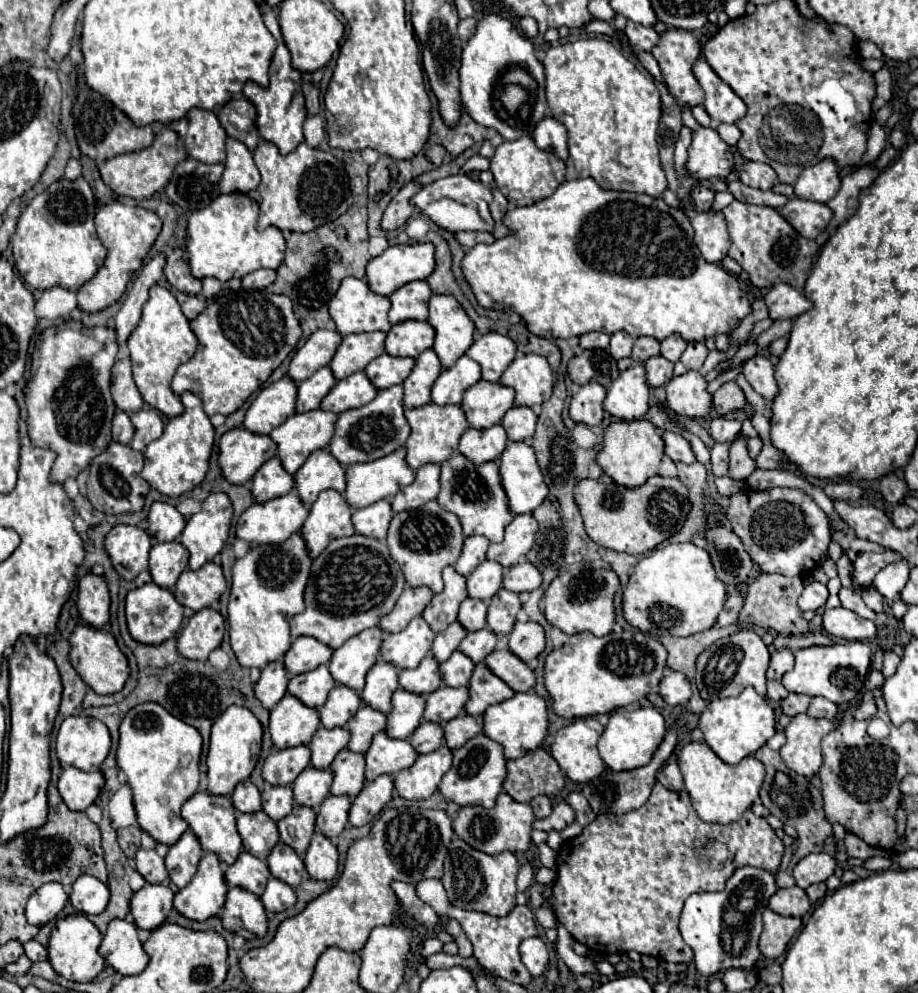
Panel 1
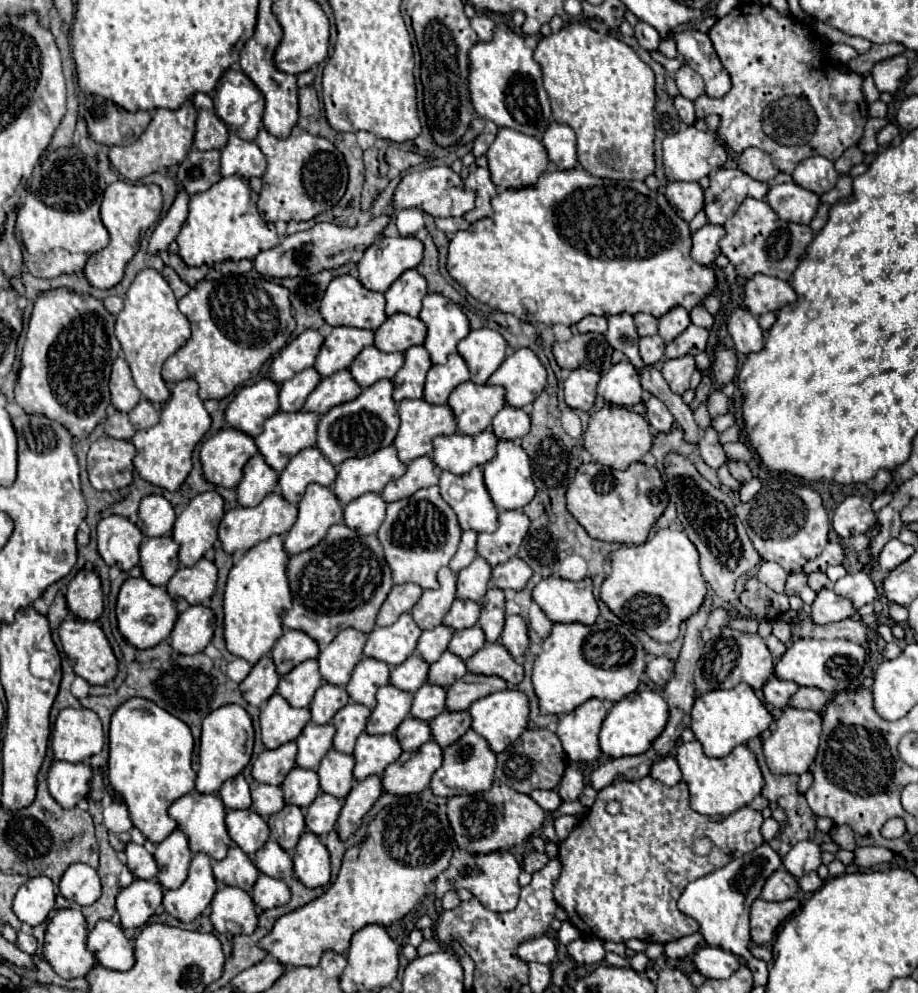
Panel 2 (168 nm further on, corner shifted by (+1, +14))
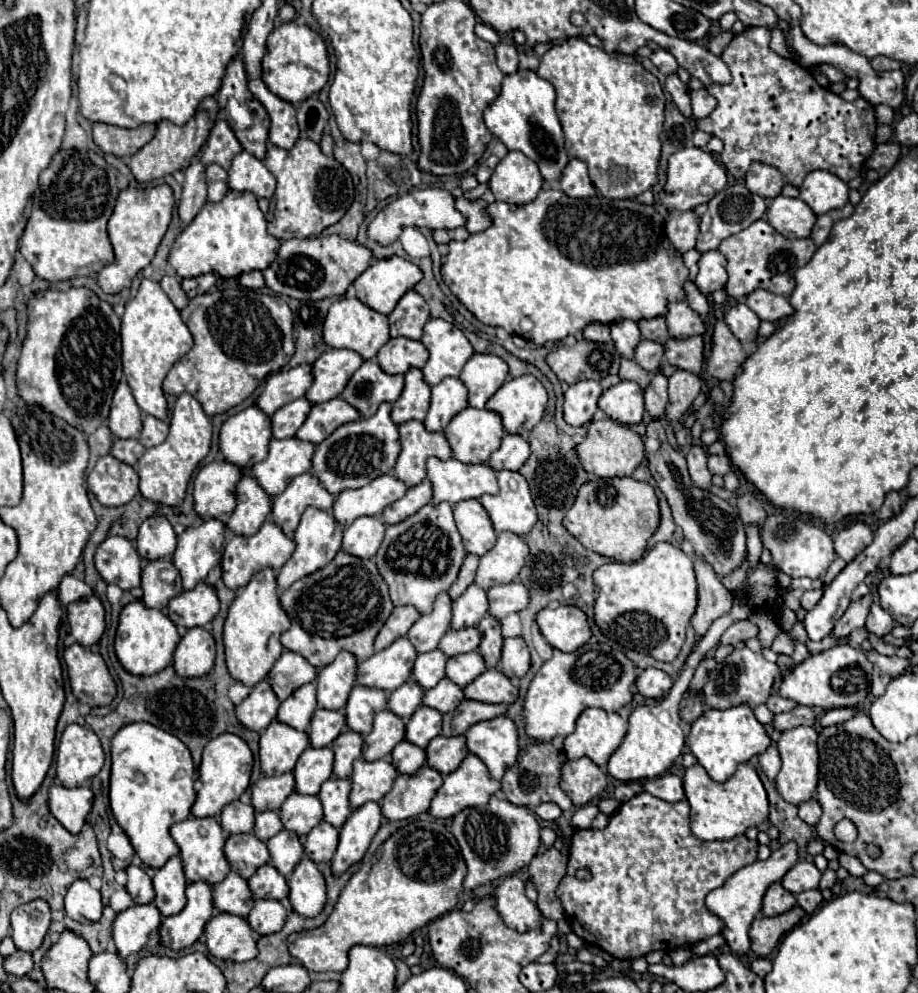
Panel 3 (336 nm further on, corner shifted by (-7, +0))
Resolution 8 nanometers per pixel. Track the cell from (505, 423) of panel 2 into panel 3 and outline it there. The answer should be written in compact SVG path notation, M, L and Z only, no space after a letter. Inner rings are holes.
M504 434L500 448L490 456L488 464L492 470L520 470L530 456L530 444L518 434Z

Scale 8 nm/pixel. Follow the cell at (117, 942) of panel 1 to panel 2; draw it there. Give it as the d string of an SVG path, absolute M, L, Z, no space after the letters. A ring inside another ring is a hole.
M100 920L88 936L88 948L96 952L98 962L110 970L130 970L136 964L134 948L120 924Z

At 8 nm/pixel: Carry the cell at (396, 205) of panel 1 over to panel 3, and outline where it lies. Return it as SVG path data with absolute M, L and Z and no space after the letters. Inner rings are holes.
M338 234L292 238L280 244L276 260L262 272L266 286L280 296L296 300L324 300L342 296L348 286L372 264L372 252L356 242L344 240Z

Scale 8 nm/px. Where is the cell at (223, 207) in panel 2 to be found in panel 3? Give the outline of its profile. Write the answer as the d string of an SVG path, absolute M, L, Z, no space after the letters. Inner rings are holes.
M228 190L220 202L206 202L198 216L182 228L170 248L168 262L180 278L194 278L206 272L236 278L250 270L264 270L276 258L278 246L280 242L266 232L266 218L254 194Z

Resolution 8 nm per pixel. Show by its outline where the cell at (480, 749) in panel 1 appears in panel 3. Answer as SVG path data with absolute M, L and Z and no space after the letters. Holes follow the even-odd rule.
M468 754L454 772L444 776L442 786L432 798L430 814L434 818L452 818L464 808L484 806L500 788L502 784L486 774L486 766L474 754Z

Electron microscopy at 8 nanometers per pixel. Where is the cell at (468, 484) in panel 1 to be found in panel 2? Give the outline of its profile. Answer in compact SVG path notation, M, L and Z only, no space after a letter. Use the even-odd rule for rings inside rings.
M474 466L468 474L452 474L442 470L440 472L440 494L442 498L452 506L452 510L458 516L458 522L462 530L476 530L476 532L494 532L498 528L498 508L494 506L488 488L484 484L484 474L480 466Z

